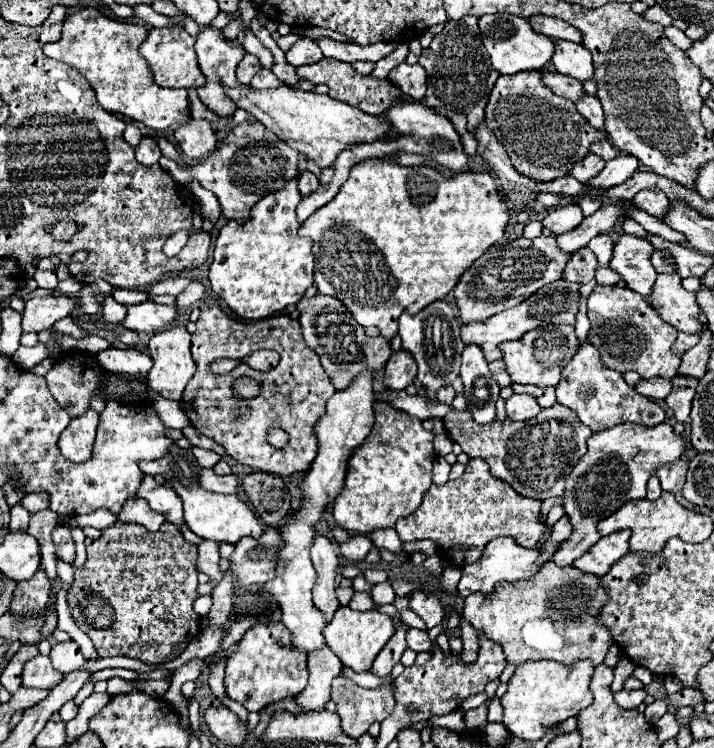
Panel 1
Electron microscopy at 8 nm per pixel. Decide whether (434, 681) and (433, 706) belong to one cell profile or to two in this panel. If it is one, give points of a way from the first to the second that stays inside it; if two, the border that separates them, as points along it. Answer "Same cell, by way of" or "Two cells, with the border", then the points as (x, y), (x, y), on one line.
Same cell, by way of (431, 694)

